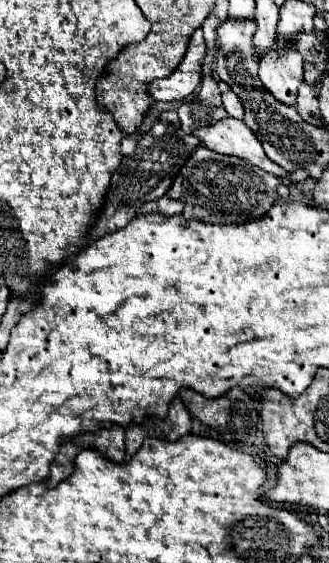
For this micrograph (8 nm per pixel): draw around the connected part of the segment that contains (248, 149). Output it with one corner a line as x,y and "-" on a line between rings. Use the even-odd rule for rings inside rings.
223,118
219,122
215,122
213,126
205,126
205,128
195,128
191,130
193,136
197,136
207,148
225,154
225,156
237,156
243,160
249,160
251,164
269,170
275,176
287,176
287,172
277,166
275,162
271,162
265,152
261,142
257,140
257,136
251,132
251,128
237,118

